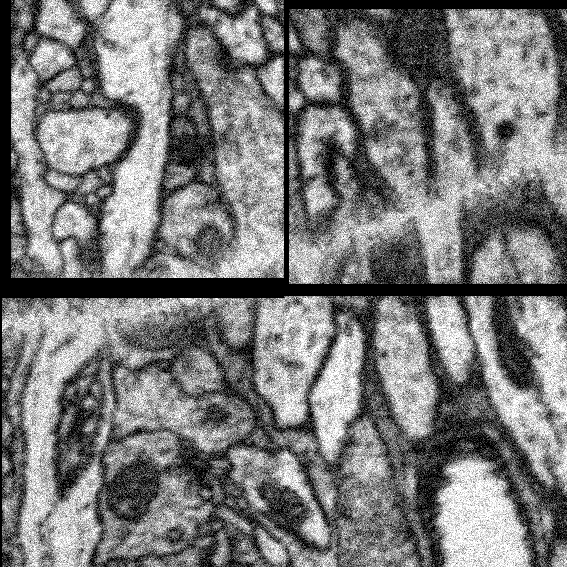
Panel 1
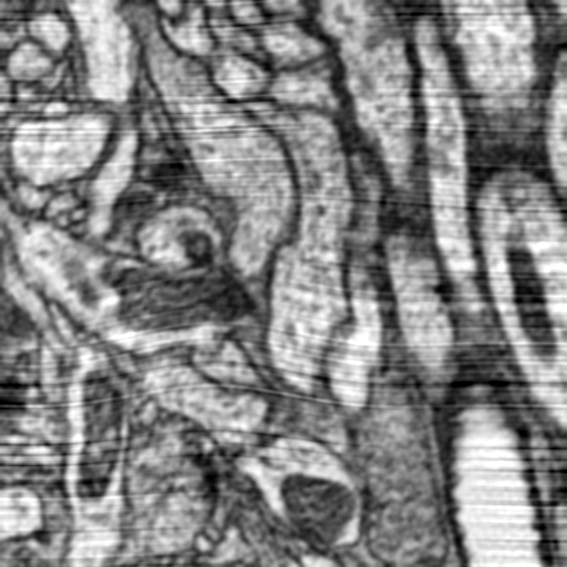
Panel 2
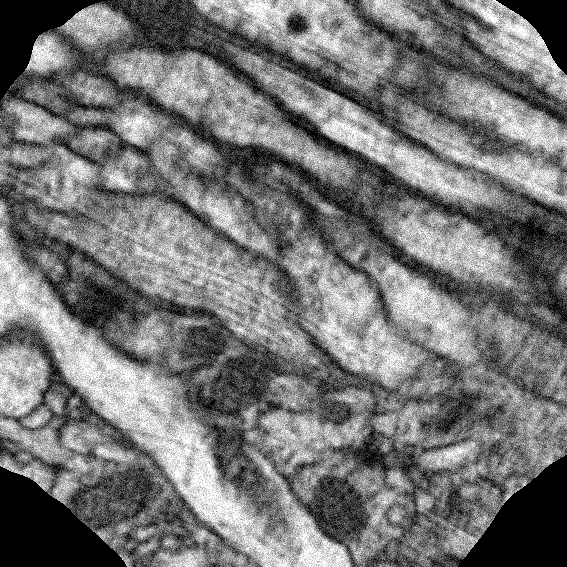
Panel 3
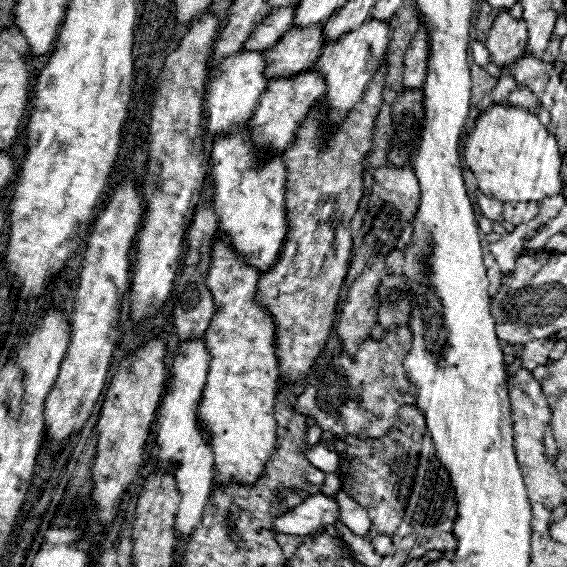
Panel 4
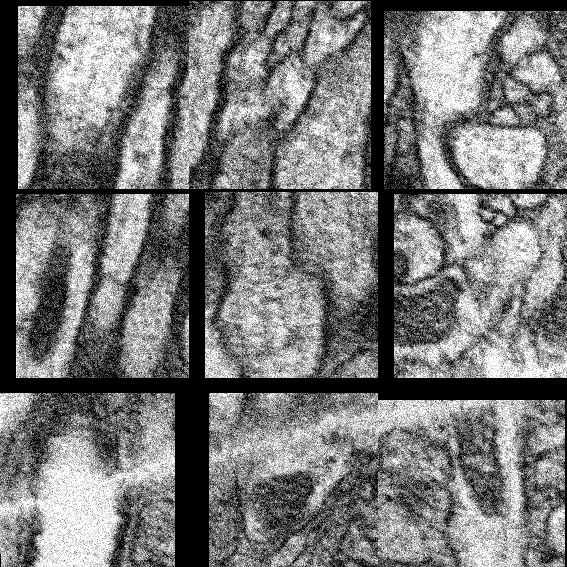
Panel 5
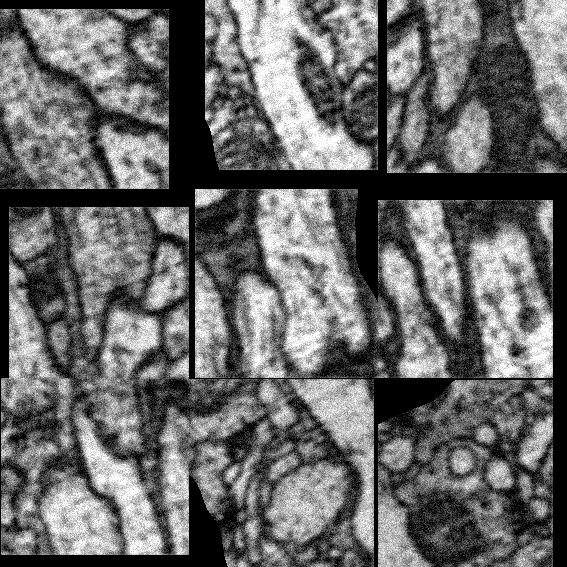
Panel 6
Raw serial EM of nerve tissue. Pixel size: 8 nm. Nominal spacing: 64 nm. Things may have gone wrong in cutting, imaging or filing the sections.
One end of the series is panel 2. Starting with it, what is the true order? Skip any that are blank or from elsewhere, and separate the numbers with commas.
2, 5, 1, 3, 6, 4

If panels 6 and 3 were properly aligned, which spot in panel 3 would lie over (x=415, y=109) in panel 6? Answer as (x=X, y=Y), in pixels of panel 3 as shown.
(x=114, y=97)

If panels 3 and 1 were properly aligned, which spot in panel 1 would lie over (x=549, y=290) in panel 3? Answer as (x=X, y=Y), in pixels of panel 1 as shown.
(x=436, y=491)

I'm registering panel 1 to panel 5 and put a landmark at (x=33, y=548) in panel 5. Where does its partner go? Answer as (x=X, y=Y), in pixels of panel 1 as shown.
(x=528, y=538)

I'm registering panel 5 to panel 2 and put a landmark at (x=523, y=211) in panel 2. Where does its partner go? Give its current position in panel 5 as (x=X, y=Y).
(x=57, y=208)

